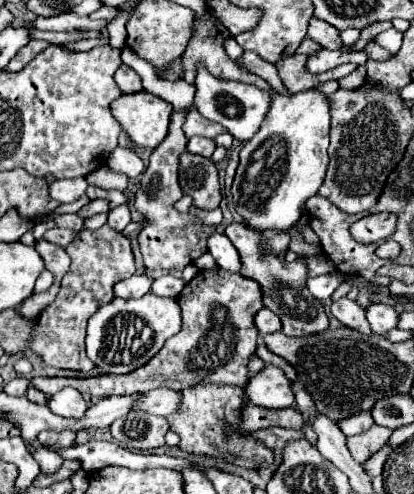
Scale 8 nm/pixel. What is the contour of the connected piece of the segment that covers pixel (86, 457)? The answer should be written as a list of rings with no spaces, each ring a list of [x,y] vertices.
[[[87,442],[81,446],[69,446],[65,450],[57,450],[49,446],[49,450],[57,452],[63,460],[79,460],[81,468],[85,472],[101,470],[101,466],[127,466],[133,470],[145,470],[145,468],[193,468],[187,460],[173,458],[173,456],[157,456],[157,454],[133,454],[127,448],[115,444],[115,442]]]

